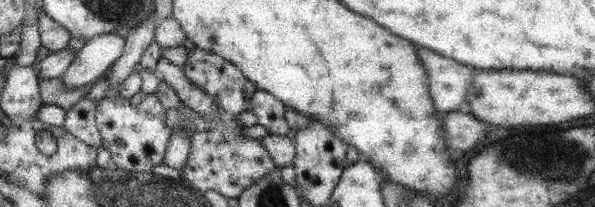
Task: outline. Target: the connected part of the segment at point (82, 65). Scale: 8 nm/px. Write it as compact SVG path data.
M119 33L97 35L78 50L75 61L62 75L64 86L77 89L89 82L103 79L124 53L126 39Z

